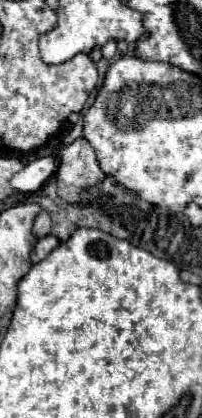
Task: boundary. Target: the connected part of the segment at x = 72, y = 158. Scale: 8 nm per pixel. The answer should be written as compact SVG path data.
M85 137L57 149L61 165L57 169L57 195L67 203L79 203L81 191L95 187L105 179L105 173L95 161L95 151Z

